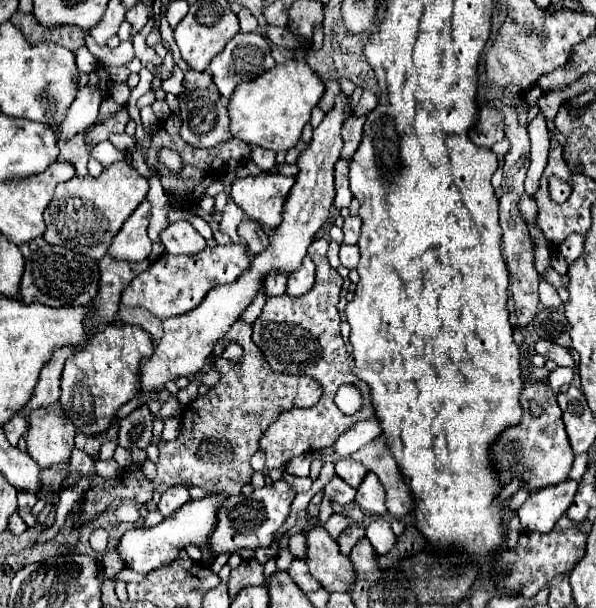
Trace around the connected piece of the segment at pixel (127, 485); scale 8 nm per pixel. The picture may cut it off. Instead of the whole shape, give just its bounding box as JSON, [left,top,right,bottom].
[40,319,322,529]

